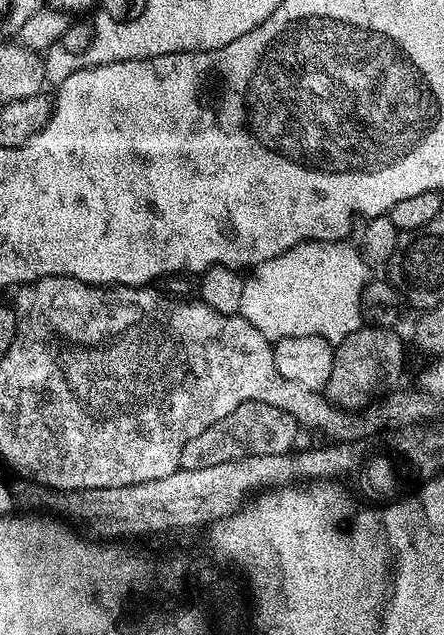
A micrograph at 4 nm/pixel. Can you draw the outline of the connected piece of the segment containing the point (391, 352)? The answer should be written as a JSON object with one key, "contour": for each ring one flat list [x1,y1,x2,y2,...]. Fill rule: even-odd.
{"contour":[[362,325,358,331,336,344,331,365,331,377,327,377,324,394,331,394,337,402,356,407,365,403,376,391,386,391,398,386,401,379,401,343,392,330,372,325]]}

